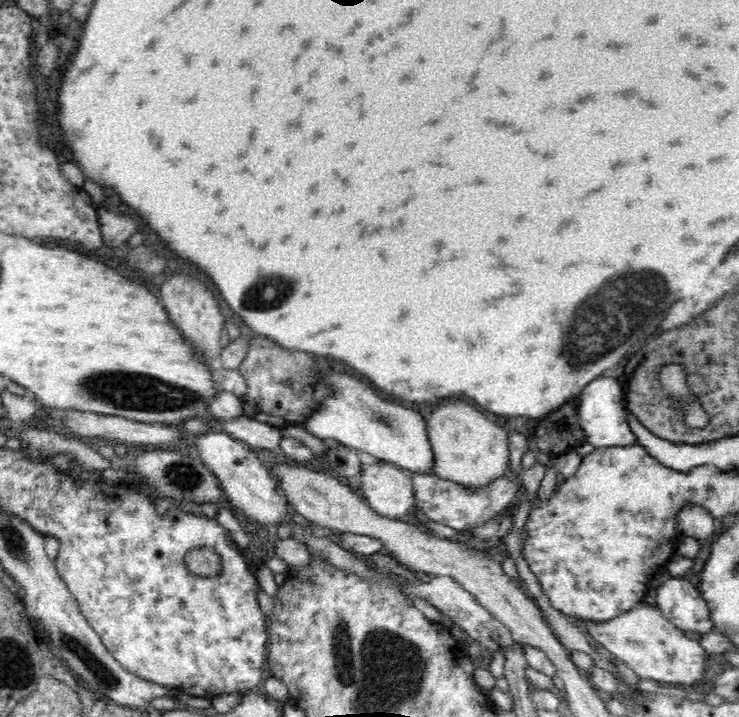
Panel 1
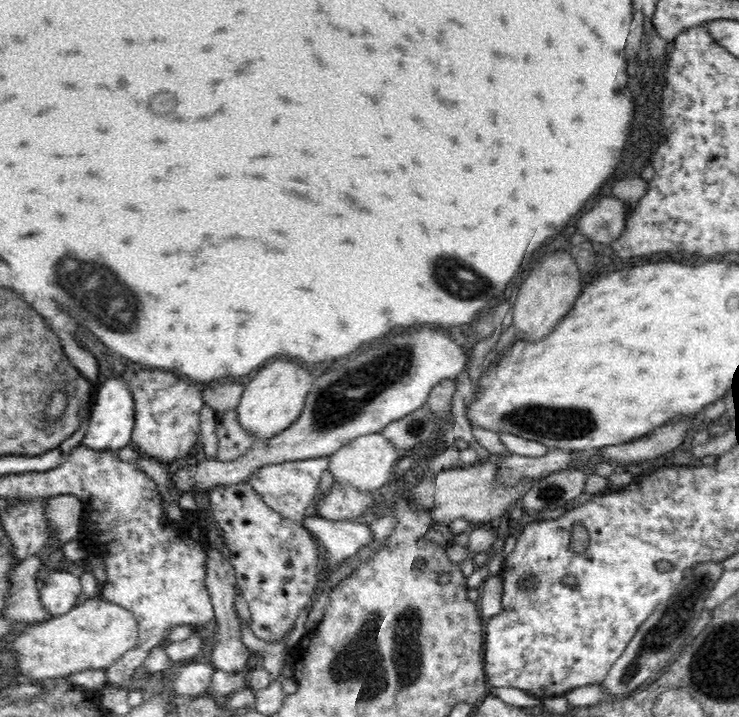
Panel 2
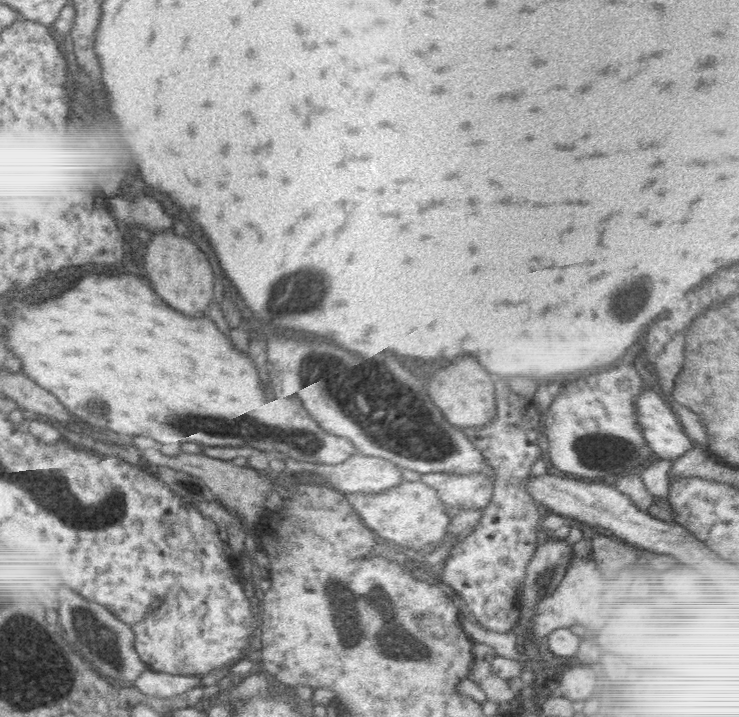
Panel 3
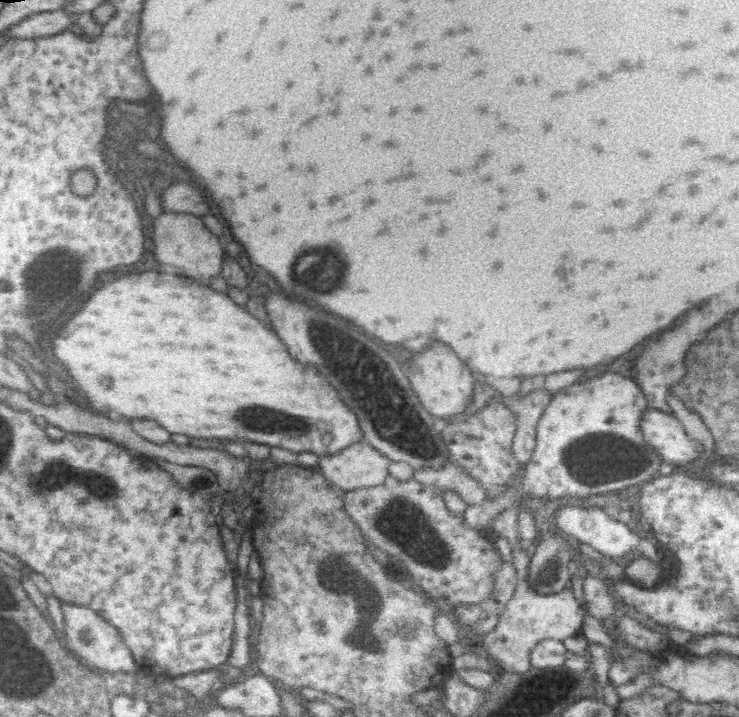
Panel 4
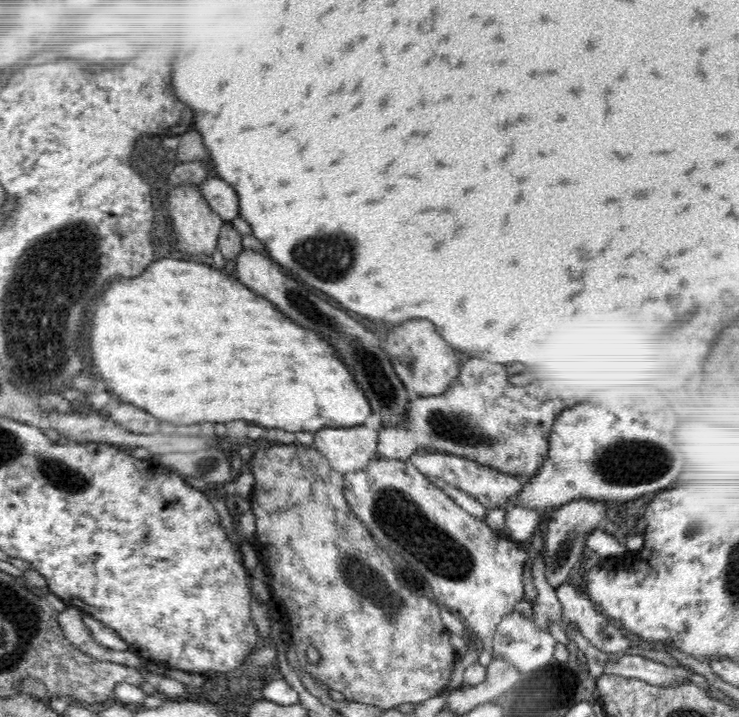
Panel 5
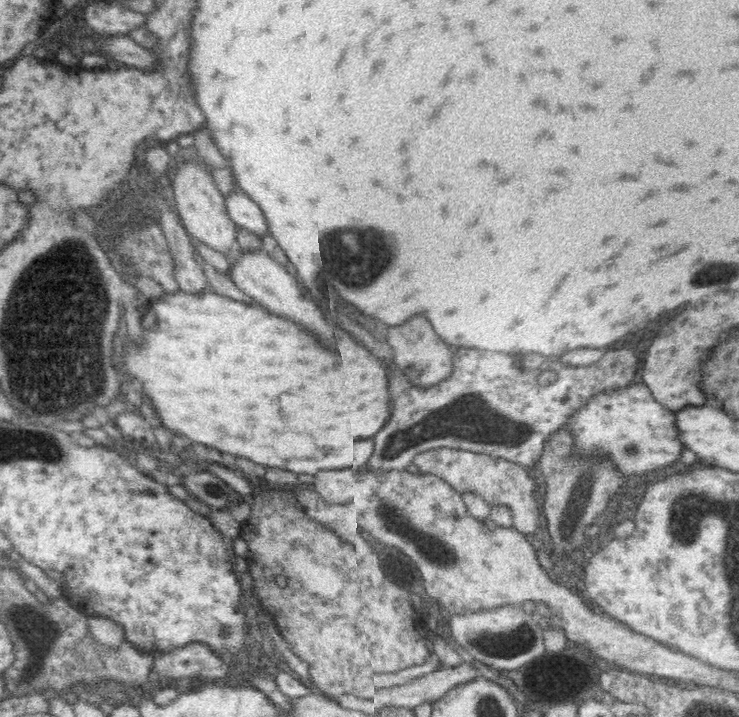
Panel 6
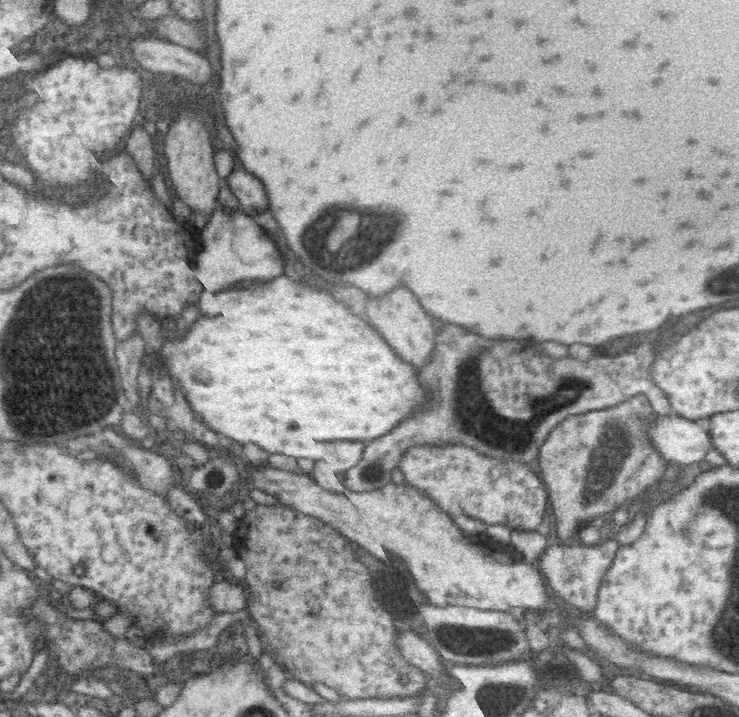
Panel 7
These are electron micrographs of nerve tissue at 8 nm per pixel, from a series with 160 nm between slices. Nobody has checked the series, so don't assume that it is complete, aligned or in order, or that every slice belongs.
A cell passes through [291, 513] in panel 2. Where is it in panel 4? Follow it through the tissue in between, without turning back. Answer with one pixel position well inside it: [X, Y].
[453, 479]

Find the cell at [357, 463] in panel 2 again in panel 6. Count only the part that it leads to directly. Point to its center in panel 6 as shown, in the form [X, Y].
[336, 486]

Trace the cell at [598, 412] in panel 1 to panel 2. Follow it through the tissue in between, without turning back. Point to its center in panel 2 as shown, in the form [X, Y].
[111, 420]

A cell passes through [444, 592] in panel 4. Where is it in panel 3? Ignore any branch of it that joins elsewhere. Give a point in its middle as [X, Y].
[408, 514]

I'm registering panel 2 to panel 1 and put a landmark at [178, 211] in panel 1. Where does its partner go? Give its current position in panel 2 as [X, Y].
[563, 216]

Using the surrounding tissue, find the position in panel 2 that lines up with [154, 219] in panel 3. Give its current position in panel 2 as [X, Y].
[570, 223]

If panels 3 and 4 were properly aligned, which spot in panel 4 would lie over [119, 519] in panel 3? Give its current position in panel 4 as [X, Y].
[112, 518]

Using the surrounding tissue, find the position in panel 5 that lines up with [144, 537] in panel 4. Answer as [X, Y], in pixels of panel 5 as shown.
[144, 535]

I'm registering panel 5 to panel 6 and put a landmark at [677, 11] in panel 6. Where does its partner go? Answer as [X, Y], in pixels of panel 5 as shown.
[665, 20]

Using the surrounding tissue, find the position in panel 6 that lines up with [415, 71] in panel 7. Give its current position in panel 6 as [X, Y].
[431, 57]

